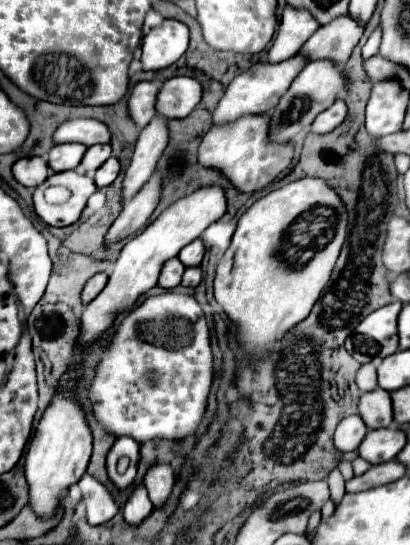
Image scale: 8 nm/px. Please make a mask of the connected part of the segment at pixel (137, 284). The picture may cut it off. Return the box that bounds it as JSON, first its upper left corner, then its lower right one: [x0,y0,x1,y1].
[79,185,227,345]

